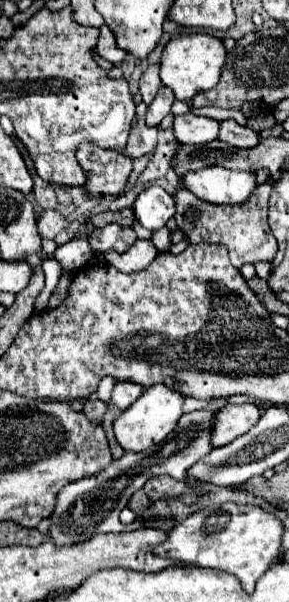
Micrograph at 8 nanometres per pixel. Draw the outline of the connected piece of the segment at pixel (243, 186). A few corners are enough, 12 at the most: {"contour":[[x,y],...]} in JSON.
{"contour":[[209,166],[185,174],[197,198],[241,204],[257,188],[253,170]]}

